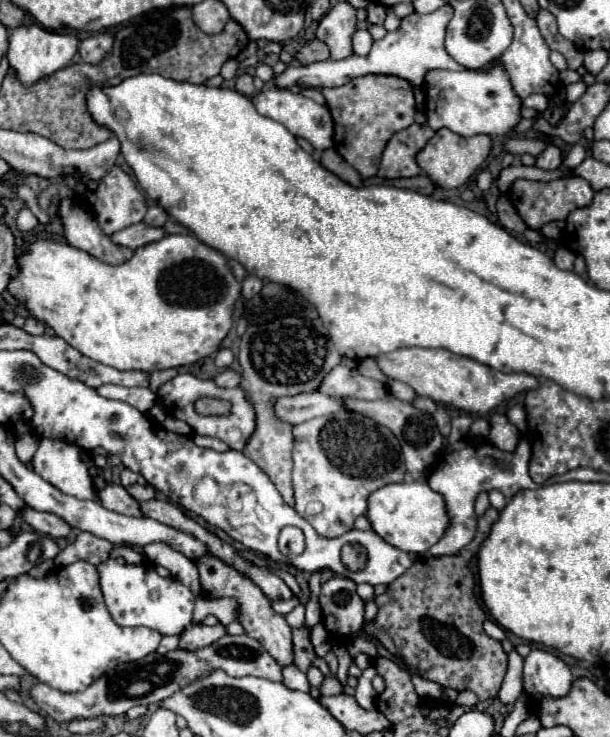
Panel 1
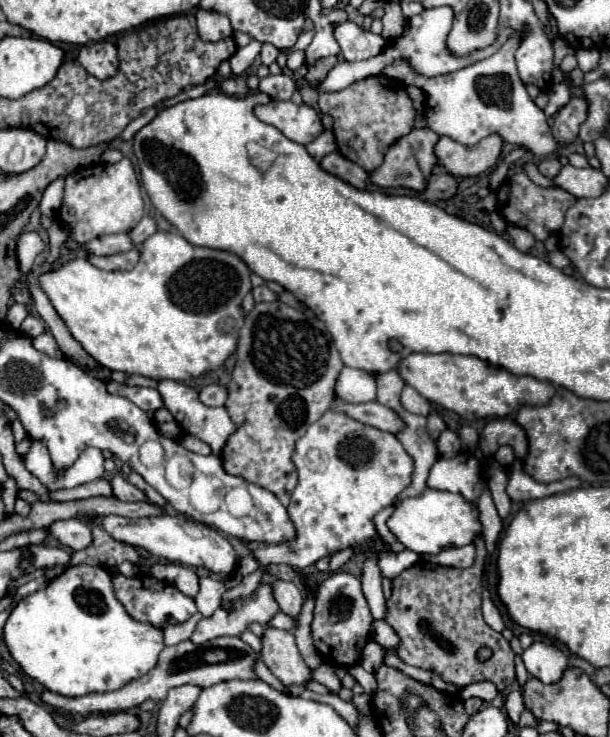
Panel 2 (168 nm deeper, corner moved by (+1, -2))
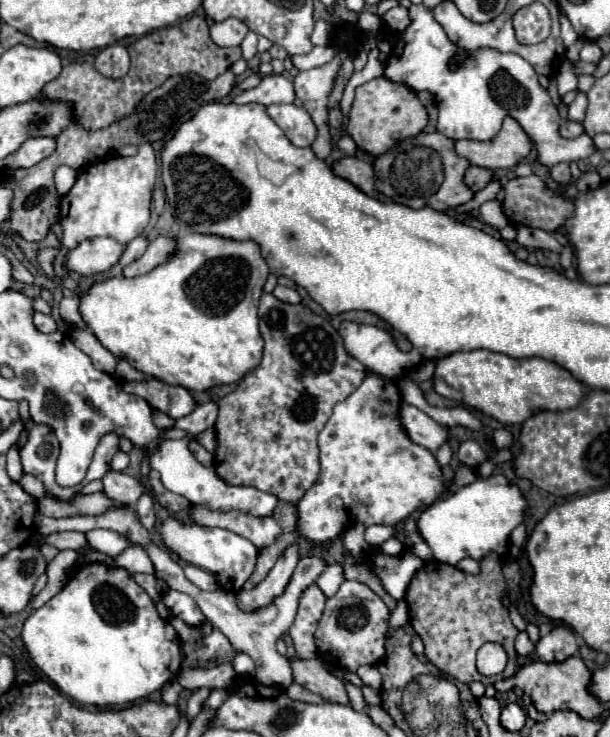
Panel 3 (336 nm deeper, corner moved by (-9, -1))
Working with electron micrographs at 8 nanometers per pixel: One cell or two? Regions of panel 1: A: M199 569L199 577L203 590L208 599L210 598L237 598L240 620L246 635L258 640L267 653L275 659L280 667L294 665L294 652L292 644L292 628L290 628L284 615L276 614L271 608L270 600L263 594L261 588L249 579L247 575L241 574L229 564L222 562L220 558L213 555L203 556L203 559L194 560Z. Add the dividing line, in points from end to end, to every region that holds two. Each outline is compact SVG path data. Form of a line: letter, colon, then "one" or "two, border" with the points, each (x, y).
A: one

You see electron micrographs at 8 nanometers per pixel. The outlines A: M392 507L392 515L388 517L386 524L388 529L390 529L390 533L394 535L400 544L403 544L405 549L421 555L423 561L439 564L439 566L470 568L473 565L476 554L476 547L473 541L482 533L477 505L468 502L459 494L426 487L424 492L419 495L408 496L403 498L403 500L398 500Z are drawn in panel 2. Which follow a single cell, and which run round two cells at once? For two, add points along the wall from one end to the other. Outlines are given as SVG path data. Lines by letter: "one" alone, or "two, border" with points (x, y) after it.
A: two, border (472, 543), (445, 547), (435, 553), (422, 556)

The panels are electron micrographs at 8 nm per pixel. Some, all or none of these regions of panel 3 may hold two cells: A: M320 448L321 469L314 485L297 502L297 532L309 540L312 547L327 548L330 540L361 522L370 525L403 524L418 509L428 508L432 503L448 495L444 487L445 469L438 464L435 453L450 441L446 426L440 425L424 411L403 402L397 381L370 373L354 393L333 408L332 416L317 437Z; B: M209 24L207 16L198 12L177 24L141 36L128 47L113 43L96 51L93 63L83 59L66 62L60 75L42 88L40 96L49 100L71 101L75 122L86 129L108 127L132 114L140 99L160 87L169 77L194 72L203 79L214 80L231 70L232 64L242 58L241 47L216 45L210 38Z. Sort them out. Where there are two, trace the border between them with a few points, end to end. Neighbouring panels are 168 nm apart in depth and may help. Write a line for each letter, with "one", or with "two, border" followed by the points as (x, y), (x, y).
A: two, border (403, 402), (399, 406), (398, 414), (401, 426), (417, 444), (428, 448), (434, 454)
B: two, border (127, 47), (130, 67), (118, 78), (109, 78), (101, 74), (92, 63)

